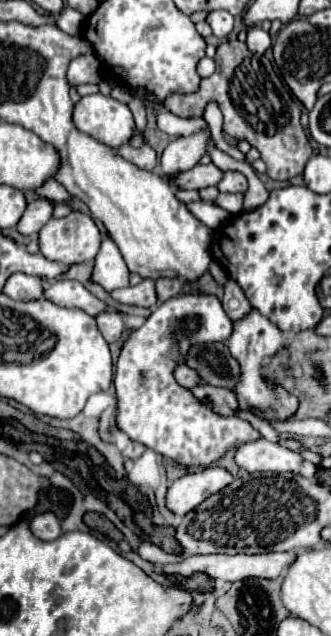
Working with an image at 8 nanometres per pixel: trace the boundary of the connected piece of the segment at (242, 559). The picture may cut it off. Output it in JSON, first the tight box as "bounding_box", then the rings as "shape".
{"bounding_box":[156,552,296,582],"shape":[[[268,552],[268,554],[256,554],[256,556],[248,556],[248,554],[210,554],[210,556],[188,556],[184,562],[178,564],[168,564],[168,566],[156,566],[158,572],[162,574],[182,574],[182,576],[190,576],[194,572],[204,572],[210,578],[220,578],[226,582],[236,582],[236,580],[246,580],[246,578],[268,578],[274,580],[278,578],[292,562],[296,560],[296,552]]]}

